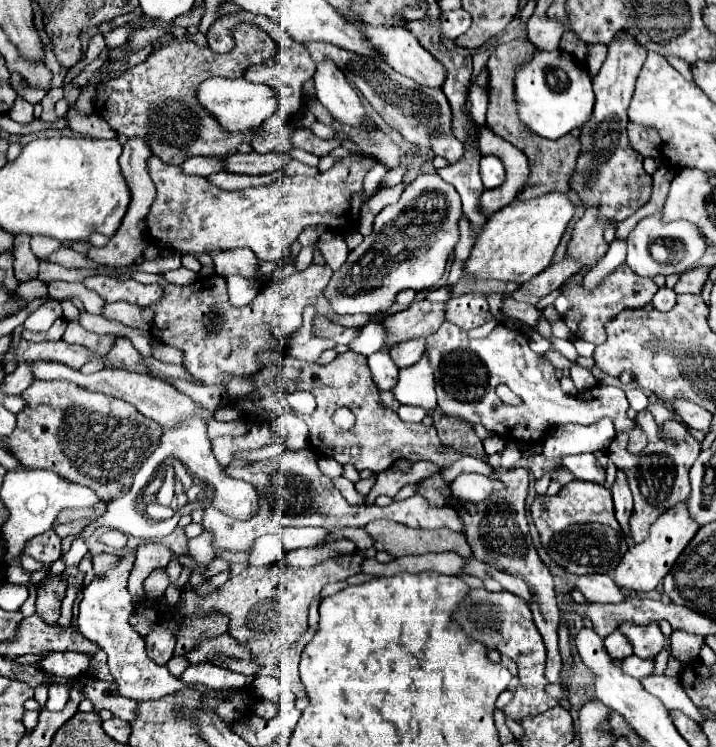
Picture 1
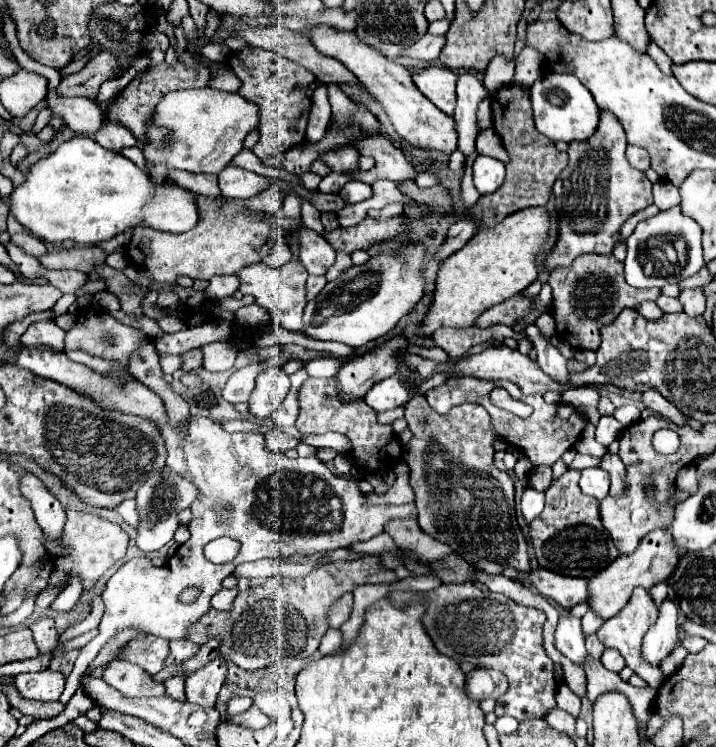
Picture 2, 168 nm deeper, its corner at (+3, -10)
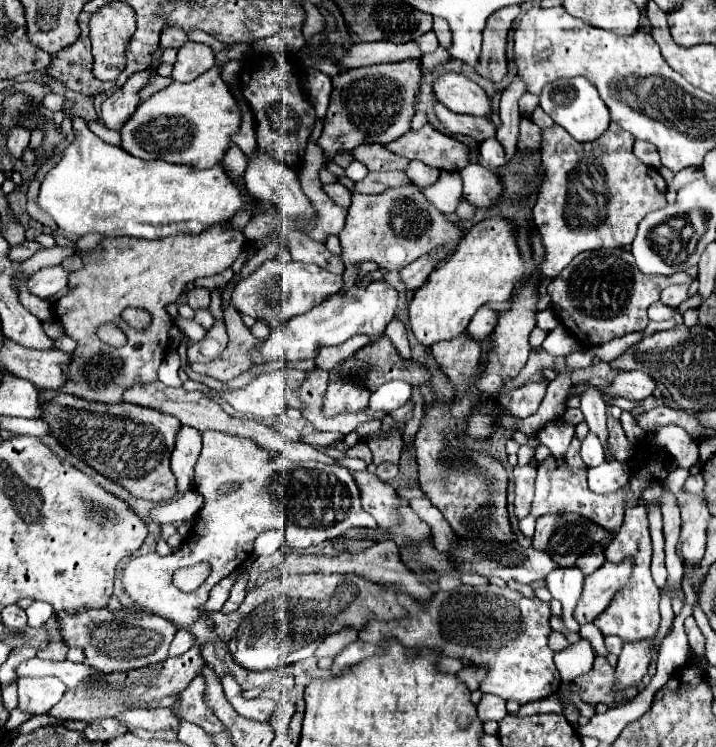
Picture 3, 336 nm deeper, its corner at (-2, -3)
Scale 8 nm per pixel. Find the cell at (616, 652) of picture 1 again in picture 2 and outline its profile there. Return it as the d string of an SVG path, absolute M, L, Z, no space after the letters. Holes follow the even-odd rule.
M606 648L602 654L602 664L604 664L604 668L608 668L612 672L620 672L626 666L626 660L622 658L622 654L618 654L618 650Z

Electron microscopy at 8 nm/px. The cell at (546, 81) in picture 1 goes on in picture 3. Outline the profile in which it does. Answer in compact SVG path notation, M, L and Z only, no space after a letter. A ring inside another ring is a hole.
M571 77L571 79L555 79L547 83L539 95L541 109L563 129L571 133L577 141L593 141L609 127L609 109L605 107L603 99L599 97L597 87L585 77Z

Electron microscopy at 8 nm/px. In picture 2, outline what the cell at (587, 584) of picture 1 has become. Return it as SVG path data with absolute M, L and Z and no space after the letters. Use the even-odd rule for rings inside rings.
M508 566L502 570L502 576L526 588L538 590L542 596L554 600L562 608L572 608L578 602L586 602L588 598L588 584L584 578L562 576L544 568L530 570L530 574L520 574L518 570L512 570Z

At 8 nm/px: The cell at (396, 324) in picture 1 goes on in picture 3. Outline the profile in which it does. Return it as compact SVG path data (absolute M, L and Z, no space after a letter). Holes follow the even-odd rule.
M345 361L329 371L329 389L323 401L323 413L327 417L333 417L341 411L357 413L369 403L369 389L355 377L343 373L343 365Z

